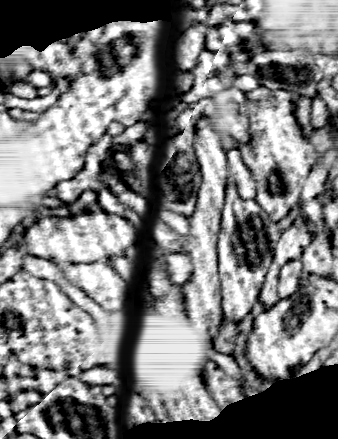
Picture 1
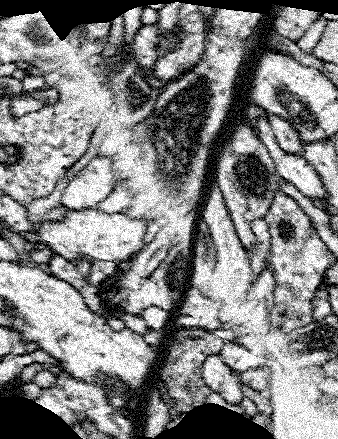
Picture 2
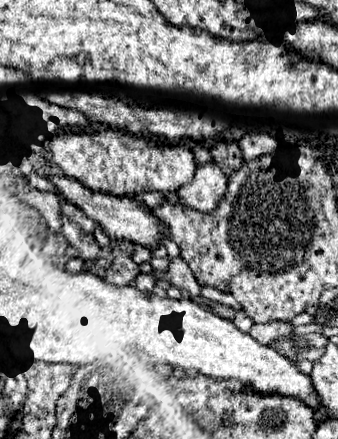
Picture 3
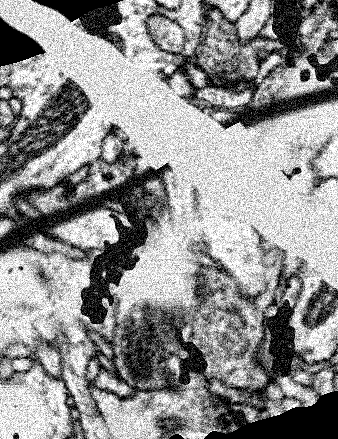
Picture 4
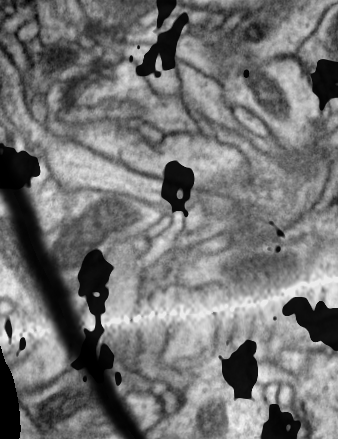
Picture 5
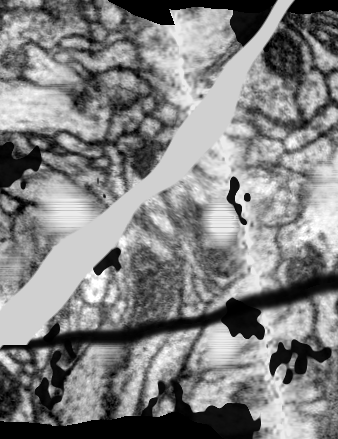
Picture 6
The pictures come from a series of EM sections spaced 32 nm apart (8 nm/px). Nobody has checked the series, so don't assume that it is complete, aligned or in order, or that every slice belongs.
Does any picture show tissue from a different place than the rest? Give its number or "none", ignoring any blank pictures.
3

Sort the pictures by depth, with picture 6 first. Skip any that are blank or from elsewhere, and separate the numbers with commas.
6, 1, 2, 5, 4

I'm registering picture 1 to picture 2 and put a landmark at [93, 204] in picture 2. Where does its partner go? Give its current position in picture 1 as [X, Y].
[98, 265]

